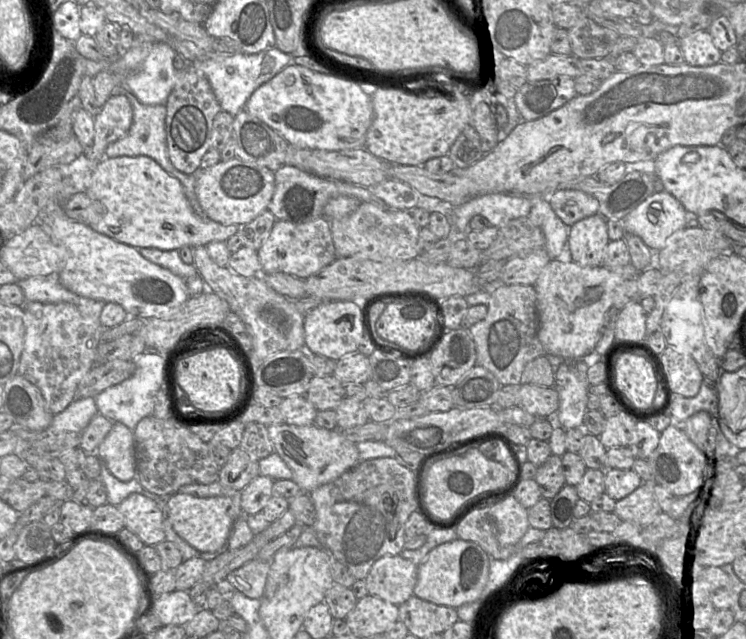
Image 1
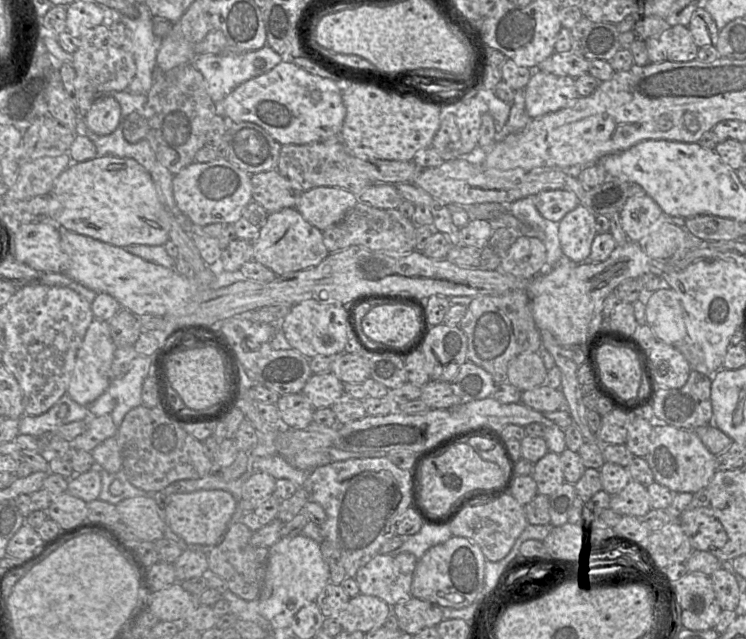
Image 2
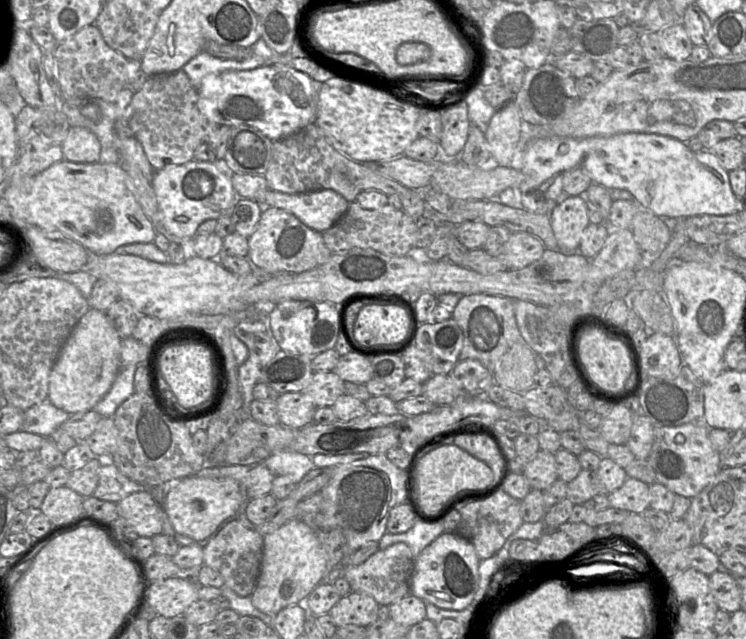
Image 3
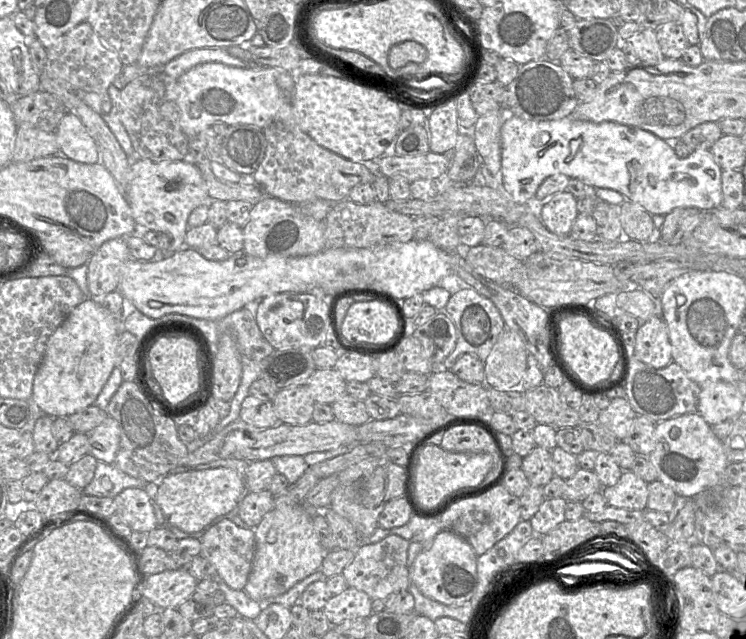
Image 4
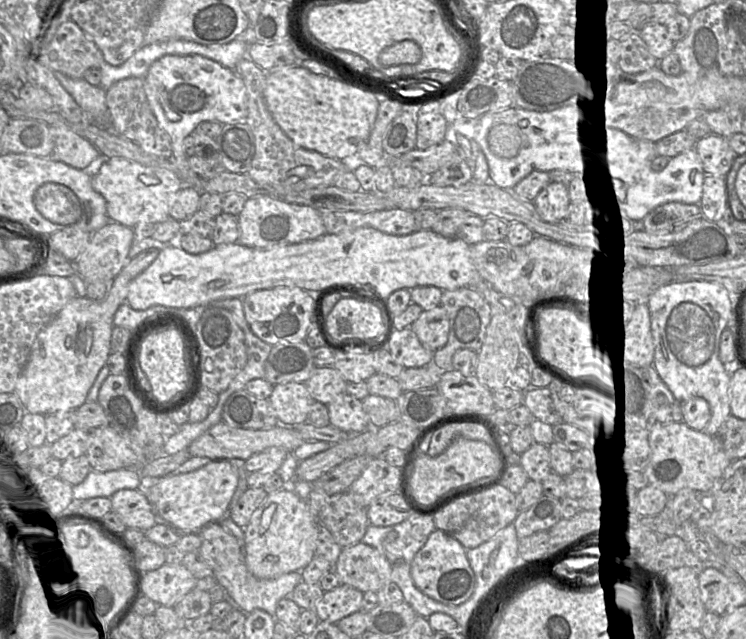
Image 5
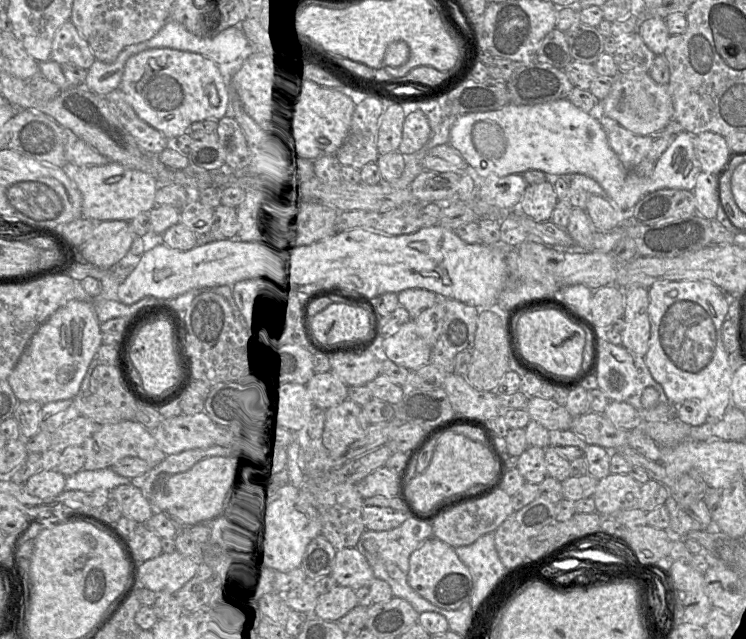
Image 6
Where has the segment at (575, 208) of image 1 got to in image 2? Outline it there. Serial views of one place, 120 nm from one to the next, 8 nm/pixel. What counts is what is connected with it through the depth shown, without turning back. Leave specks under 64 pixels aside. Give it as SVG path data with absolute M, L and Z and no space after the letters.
M555 189L539 192L534 196L534 203L545 219L559 223L580 204L580 200L572 191Z

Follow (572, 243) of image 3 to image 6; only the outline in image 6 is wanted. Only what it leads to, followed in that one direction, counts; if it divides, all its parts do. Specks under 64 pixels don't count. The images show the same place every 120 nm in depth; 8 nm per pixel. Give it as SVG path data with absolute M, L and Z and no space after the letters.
M552 182L528 185L519 202L520 212L535 221L548 221L558 202Z

